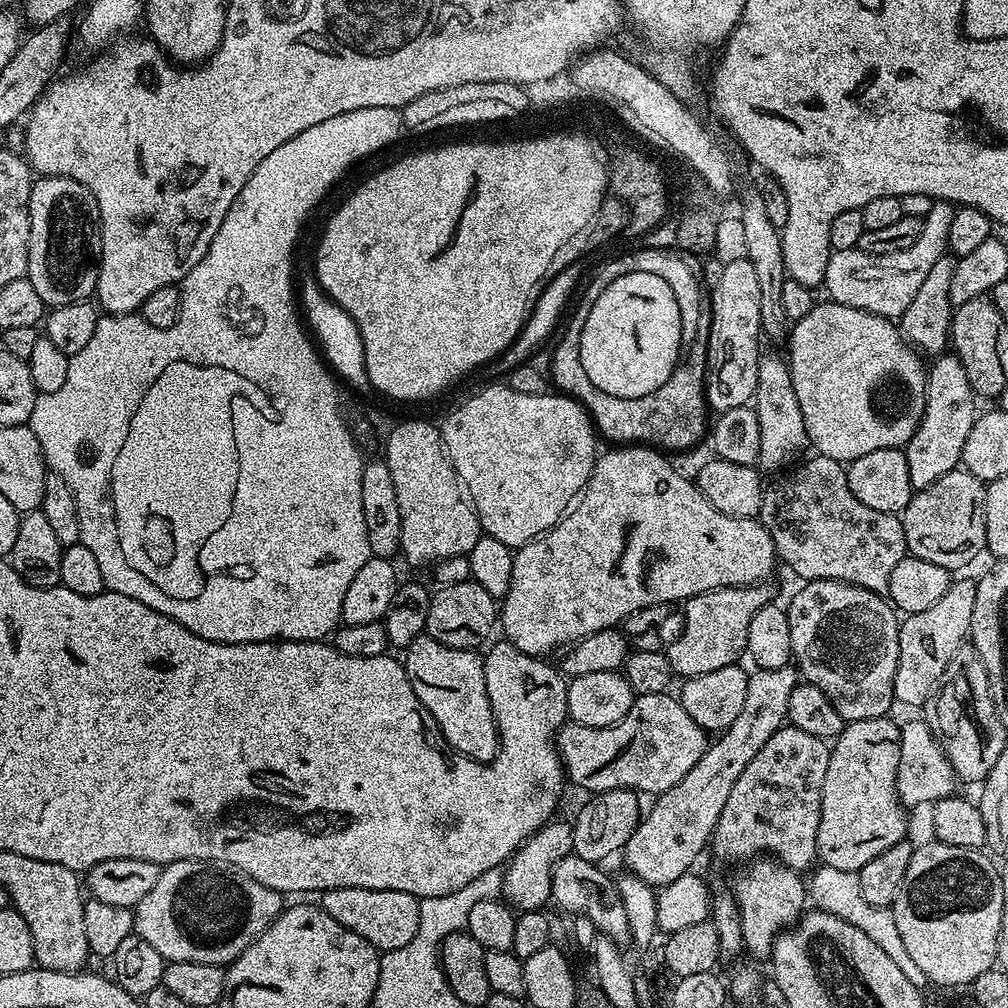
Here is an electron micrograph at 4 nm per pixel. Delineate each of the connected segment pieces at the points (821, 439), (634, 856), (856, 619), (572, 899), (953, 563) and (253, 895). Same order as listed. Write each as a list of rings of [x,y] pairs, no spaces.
[[[816,302],[804,318],[795,321],[787,337],[788,371],[792,374],[794,394],[798,394],[798,406],[802,406],[809,445],[819,455],[841,462],[857,460],[874,450],[904,448],[914,430],[918,430],[926,406],[928,370],[921,353],[905,340],[903,332],[889,317],[823,303]]]
[[[786,664],[778,670],[766,670],[756,668],[749,675],[746,682],[746,699],[742,706],[742,711],[738,713],[738,718],[730,722],[730,726],[719,733],[709,743],[708,749],[698,758],[696,765],[692,767],[682,777],[682,782],[670,786],[670,790],[659,793],[652,804],[652,809],[647,809],[646,815],[641,819],[640,825],[630,834],[626,846],[622,849],[624,864],[631,875],[636,876],[642,882],[652,885],[653,889],[659,890],[665,884],[674,882],[674,878],[682,878],[689,875],[692,863],[696,860],[696,855],[703,848],[709,847],[710,841],[716,830],[716,823],[722,814],[722,809],[726,807],[726,798],[730,798],[730,790],[734,790],[734,782],[738,782],[742,770],[752,759],[762,746],[766,746],[767,740],[776,733],[779,728],[785,727],[788,719],[788,706],[790,704],[790,693],[798,682],[798,672],[792,664]]]
[[[809,580],[799,586],[792,601],[786,604],[792,659],[799,675],[807,683],[818,686],[846,722],[888,716],[896,700],[894,674],[900,665],[900,620],[896,609],[879,592],[837,580]]]
[[[575,854],[559,860],[552,871],[552,900],[564,912],[590,918],[599,935],[617,942],[627,941],[628,919],[616,880],[608,877],[600,868],[603,867],[599,863],[578,858]]]
[[[957,470],[942,474],[929,488],[919,489],[902,513],[908,552],[949,570],[964,568],[980,551],[983,553],[986,548],[985,487],[985,481],[974,478],[974,474]]]
[[[179,860],[161,867],[158,882],[154,882],[150,894],[136,904],[134,932],[150,942],[165,962],[206,962],[227,966],[280,917],[286,907],[284,900],[281,893],[270,890],[270,886],[262,886],[262,882],[254,882],[254,878],[241,872],[206,860]]]

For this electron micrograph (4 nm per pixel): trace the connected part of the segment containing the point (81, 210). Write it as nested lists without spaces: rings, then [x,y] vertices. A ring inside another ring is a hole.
[[[40,176],[30,190],[30,242],[27,279],[45,306],[57,308],[93,295],[100,269],[100,211],[82,182],[65,176]]]

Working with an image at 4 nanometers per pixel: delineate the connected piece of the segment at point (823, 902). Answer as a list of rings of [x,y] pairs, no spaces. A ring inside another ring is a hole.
[[[820,866],[812,874],[812,880],[810,876],[810,900],[811,903],[812,900],[816,903],[813,905],[819,911],[834,914],[838,918],[850,922],[850,926],[858,926],[858,930],[862,930],[862,934],[866,934],[871,941],[876,943],[896,963],[898,970],[902,970],[902,974],[906,974],[906,978],[910,978],[910,982],[914,982],[914,986],[918,986],[922,990],[929,987],[926,974],[922,974],[919,966],[914,966],[914,961],[910,959],[910,953],[906,950],[906,945],[903,944],[902,938],[898,934],[898,925],[894,923],[892,909],[870,906],[870,902],[866,902],[866,898],[862,898],[860,877],[857,873],[850,870],[834,870],[834,866]]]

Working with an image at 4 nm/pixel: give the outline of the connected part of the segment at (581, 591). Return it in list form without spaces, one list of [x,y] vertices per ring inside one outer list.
[[[616,446],[597,459],[594,470],[586,482],[583,492],[575,501],[574,507],[565,515],[559,524],[555,524],[549,532],[544,532],[537,540],[524,544],[515,549],[512,558],[512,573],[510,574],[510,586],[502,597],[502,603],[498,608],[498,628],[504,631],[503,639],[531,656],[541,658],[551,657],[555,648],[567,649],[576,641],[594,634],[598,630],[615,628],[623,625],[624,620],[630,614],[634,614],[643,608],[649,608],[655,604],[675,605],[710,590],[719,588],[738,588],[749,584],[759,584],[767,581],[772,567],[777,567],[778,557],[776,547],[770,538],[770,534],[760,523],[759,519],[746,517],[732,517],[720,513],[714,505],[700,492],[700,489],[690,479],[687,480],[670,461],[663,451],[651,446]]]

